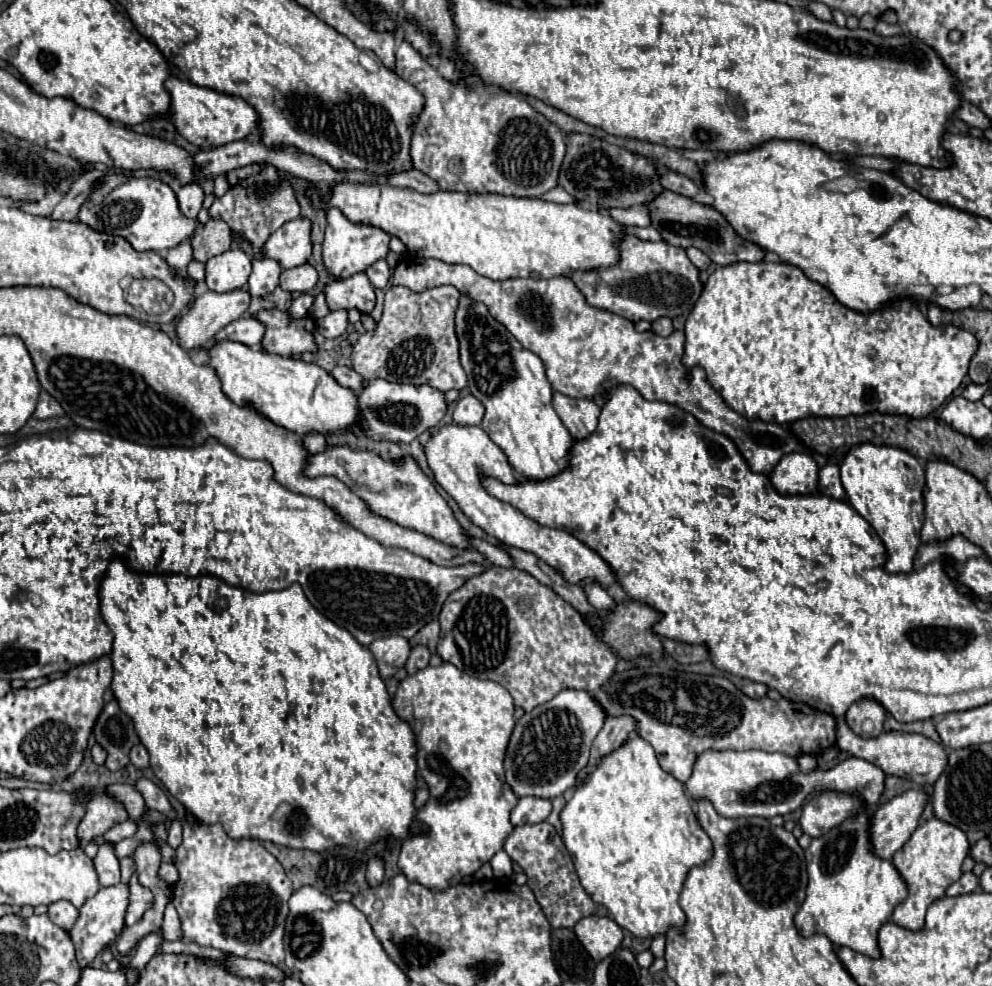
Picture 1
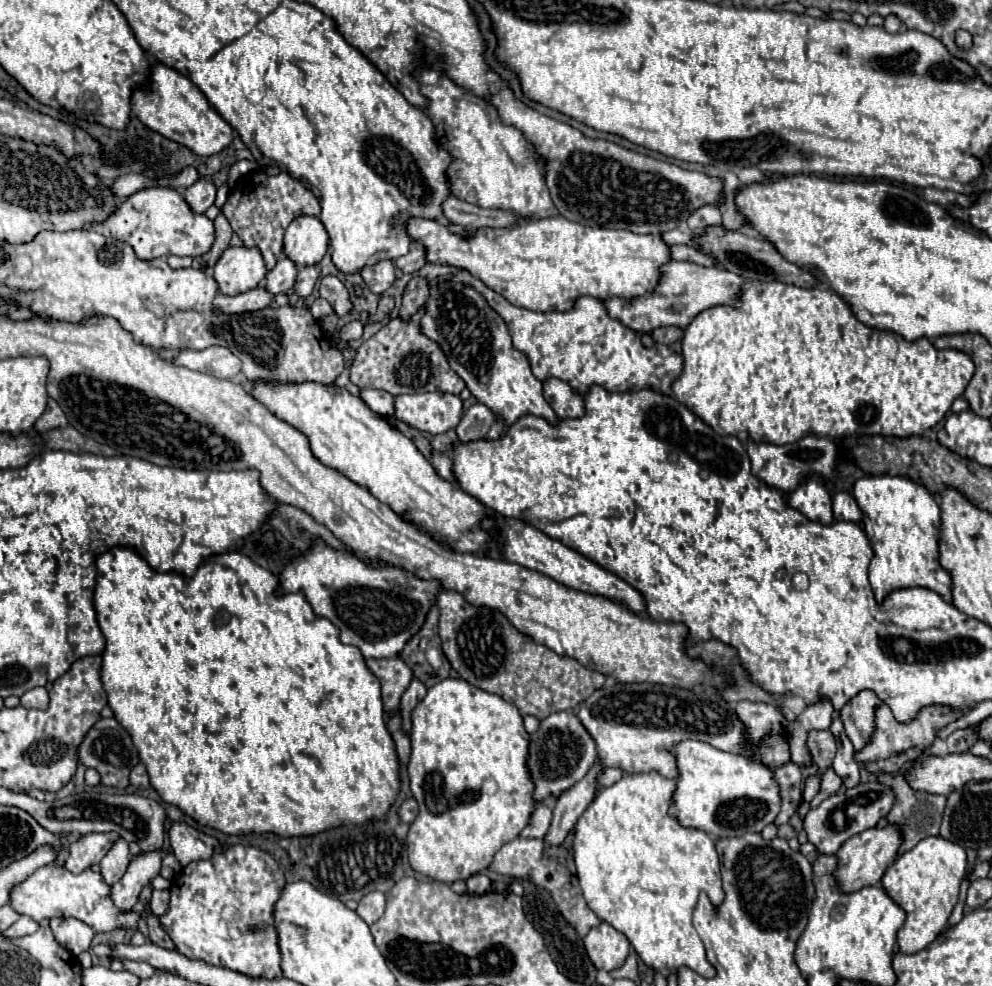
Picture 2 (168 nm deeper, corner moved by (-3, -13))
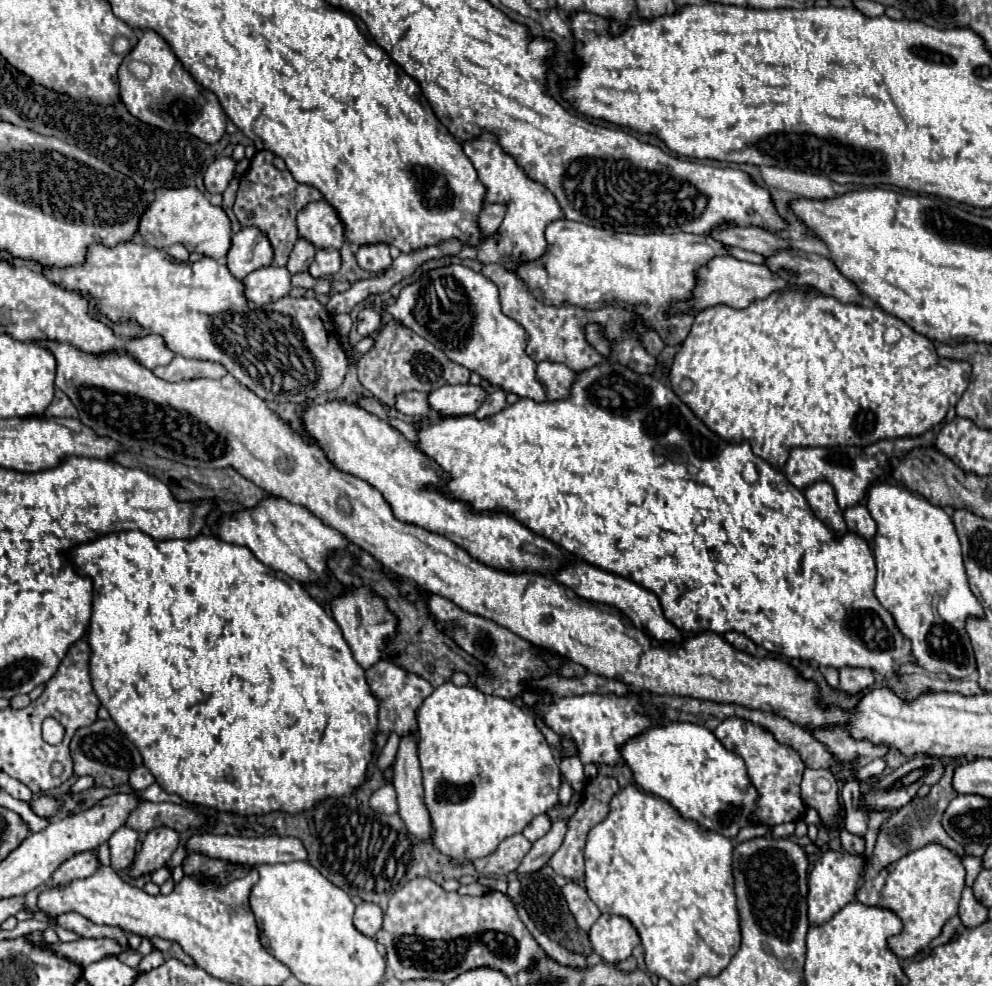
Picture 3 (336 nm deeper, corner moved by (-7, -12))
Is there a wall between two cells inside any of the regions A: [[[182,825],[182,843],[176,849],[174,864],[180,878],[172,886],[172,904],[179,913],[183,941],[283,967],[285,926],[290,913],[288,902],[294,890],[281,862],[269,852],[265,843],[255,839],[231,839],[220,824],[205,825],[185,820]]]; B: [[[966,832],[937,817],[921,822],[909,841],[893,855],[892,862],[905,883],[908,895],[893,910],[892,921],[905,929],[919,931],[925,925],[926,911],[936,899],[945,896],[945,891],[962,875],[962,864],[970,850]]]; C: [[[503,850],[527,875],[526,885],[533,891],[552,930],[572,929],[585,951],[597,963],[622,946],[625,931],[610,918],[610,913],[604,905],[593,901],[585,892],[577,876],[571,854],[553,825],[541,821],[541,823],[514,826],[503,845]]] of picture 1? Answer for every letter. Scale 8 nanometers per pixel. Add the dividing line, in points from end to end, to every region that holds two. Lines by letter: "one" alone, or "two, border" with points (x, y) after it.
A: one
B: one
C: two, border (609, 916), (594, 914), (584, 916), (572, 929)

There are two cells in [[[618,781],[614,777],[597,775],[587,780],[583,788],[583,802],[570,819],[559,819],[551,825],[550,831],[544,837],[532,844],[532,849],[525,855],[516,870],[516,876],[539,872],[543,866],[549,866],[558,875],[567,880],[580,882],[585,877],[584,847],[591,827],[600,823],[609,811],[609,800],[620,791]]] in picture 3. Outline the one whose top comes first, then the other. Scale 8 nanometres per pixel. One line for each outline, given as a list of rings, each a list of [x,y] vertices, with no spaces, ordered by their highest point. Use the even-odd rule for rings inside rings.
[[[597,775],[594,779],[587,780],[583,788],[583,802],[576,809],[576,813],[570,817],[568,822],[568,832],[564,836],[564,842],[560,849],[550,857],[549,866],[558,875],[565,877],[567,880],[580,882],[585,877],[585,859],[584,859],[584,847],[585,842],[591,827],[600,823],[601,819],[605,819],[605,816],[609,811],[609,800],[612,800],[612,796],[616,795],[620,791],[618,781],[614,777]]]
[[[559,819],[551,825],[550,831],[544,837],[532,844],[532,849],[525,855],[522,863],[516,870],[516,876],[539,872],[550,862],[550,857],[560,849],[564,836],[568,832],[569,819]]]

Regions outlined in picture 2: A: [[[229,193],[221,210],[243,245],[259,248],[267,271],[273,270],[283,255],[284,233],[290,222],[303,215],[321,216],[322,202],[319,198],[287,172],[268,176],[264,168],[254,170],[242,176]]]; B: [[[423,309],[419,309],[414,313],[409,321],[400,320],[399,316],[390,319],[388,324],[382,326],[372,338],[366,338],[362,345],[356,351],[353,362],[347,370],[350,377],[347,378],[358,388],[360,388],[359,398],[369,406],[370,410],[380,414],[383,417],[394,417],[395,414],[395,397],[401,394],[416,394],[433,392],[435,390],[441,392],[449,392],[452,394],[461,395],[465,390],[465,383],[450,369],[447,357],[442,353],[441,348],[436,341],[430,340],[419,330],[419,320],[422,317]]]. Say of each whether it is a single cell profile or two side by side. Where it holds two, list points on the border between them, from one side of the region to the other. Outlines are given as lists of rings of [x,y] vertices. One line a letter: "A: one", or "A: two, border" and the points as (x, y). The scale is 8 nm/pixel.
A: one
B: two, border (360, 389), (366, 387), (379, 388), (395, 396)

